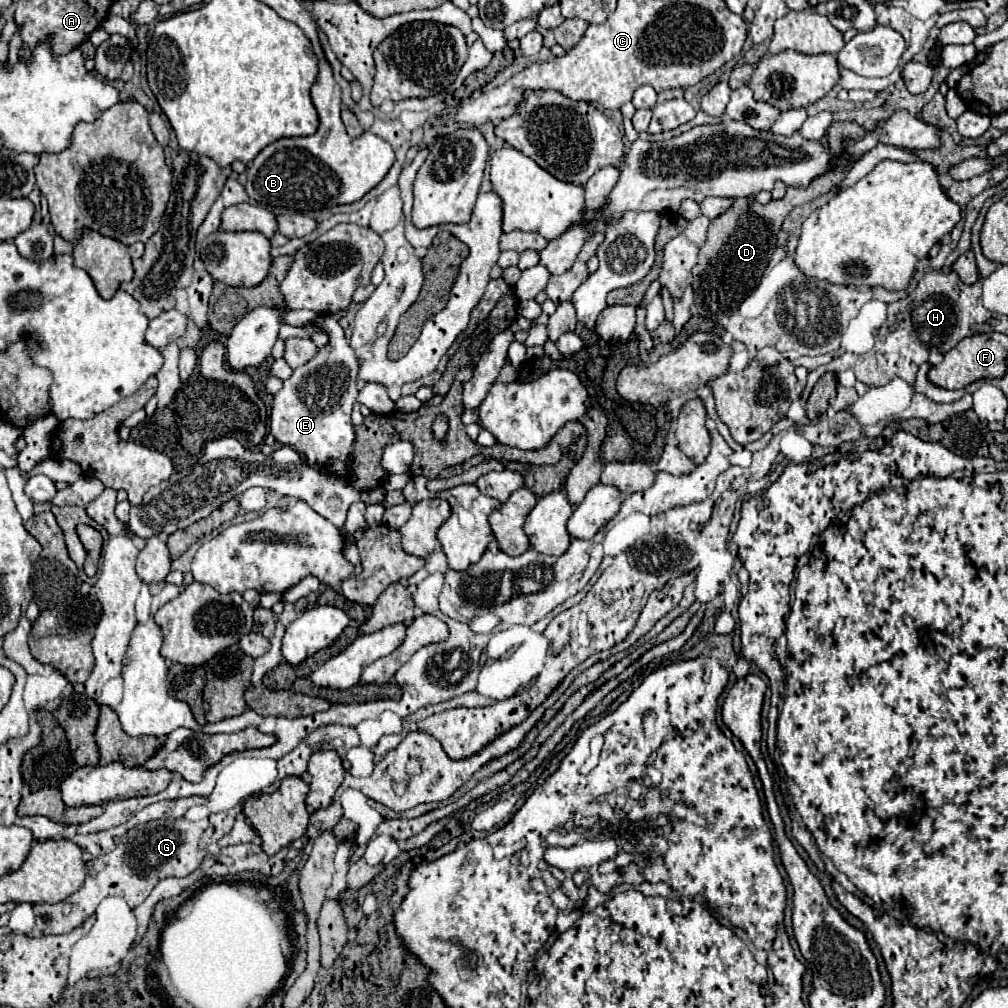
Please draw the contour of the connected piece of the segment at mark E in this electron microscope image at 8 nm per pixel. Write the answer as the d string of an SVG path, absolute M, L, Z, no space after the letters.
M324 315L318 317L314 325L318 325L330 337L330 341L320 347L308 363L294 369L292 377L286 379L284 387L276 393L270 415L270 433L276 437L276 441L294 445L308 463L324 463L328 465L328 471L348 477L354 445L354 425L350 421L350 413L358 395L358 357L336 319Z

